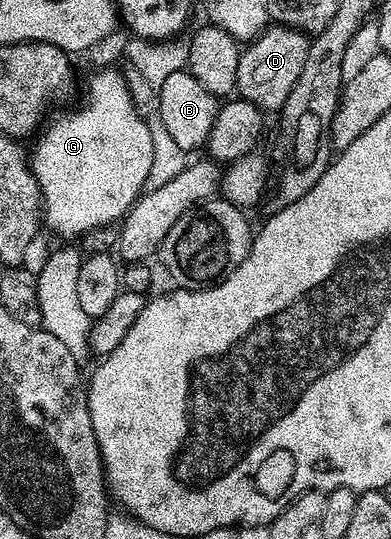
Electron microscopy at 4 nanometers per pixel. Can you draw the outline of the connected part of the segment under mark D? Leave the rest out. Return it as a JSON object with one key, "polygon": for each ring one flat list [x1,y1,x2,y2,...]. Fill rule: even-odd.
{"polygon":[[277,24,267,25,266,29,239,53,236,64,237,97,248,100,262,111,281,111,284,100,288,100,288,92,296,85,296,79,304,68,304,59,308,57,310,38,301,30,293,30,290,26]]}

